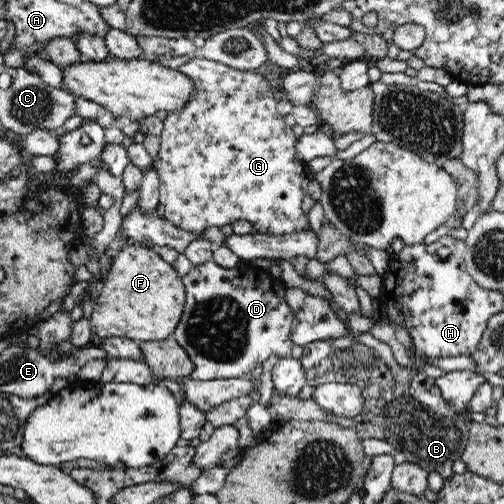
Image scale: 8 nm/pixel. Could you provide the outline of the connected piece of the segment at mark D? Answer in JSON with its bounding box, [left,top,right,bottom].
[173,260,295,380]

